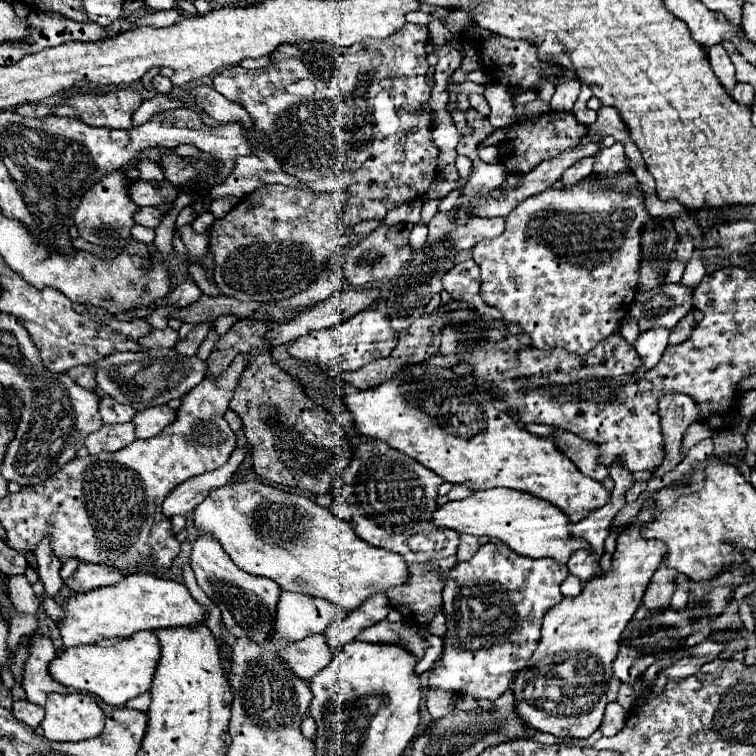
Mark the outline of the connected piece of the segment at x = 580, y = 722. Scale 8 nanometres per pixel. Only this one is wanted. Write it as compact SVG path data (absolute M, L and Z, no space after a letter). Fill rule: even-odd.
M662 488L656 494L654 508L642 510L632 520L630 528L618 536L612 568L588 580L578 596L564 598L546 612L538 648L528 660L528 666L518 672L512 688L514 710L518 710L526 726L550 732L558 738L570 734L586 734L588 738L600 726L608 702L606 684L612 678L610 662L616 658L620 636L638 610L644 590L666 554L666 546L660 540L646 540L640 536L640 526L650 522L666 506L672 506L678 496L680 494L672 488ZM564 662L580 662L580 666L568 668L574 670L572 678L564 674L564 668L560 670Z

